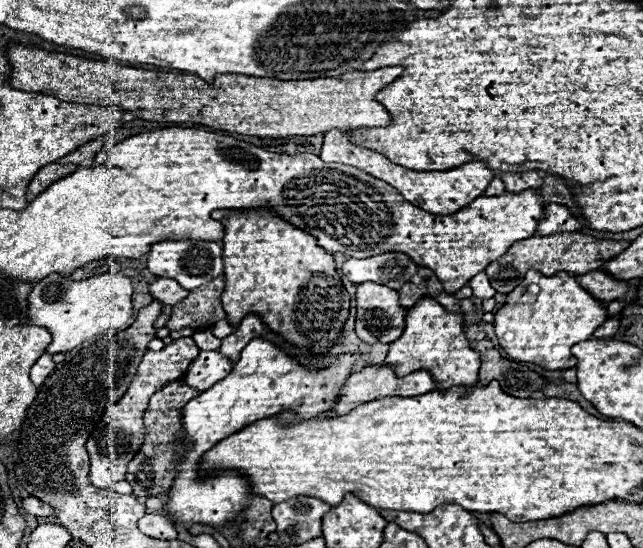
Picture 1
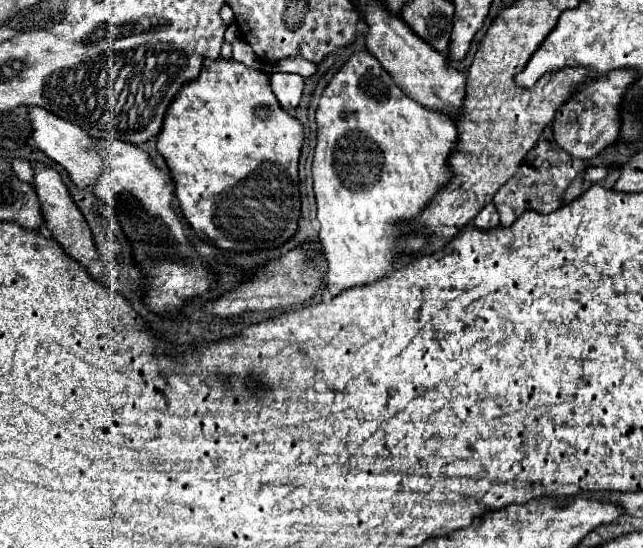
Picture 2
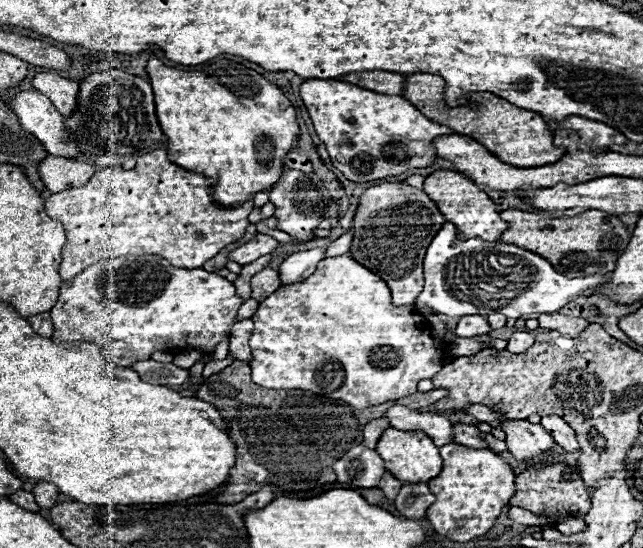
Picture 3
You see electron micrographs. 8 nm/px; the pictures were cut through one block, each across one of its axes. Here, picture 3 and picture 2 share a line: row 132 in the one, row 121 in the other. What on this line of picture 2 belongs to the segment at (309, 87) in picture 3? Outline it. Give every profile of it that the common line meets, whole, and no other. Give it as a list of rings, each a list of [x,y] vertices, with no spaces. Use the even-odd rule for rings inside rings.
[[[356,52],[348,64],[332,78],[332,82],[326,86],[318,112],[316,112],[316,124],[318,124],[318,144],[316,144],[316,152],[314,152],[314,164],[312,164],[312,174],[314,174],[314,192],[316,192],[316,202],[318,202],[318,222],[320,222],[320,244],[322,244],[322,254],[326,258],[326,292],[330,296],[338,296],[340,292],[352,288],[352,286],[364,286],[364,284],[372,284],[380,278],[384,278],[392,264],[414,256],[418,252],[422,252],[430,240],[430,232],[428,230],[408,230],[404,234],[402,224],[410,222],[414,218],[418,218],[424,212],[424,206],[428,206],[432,202],[432,198],[436,196],[438,190],[442,190],[452,178],[454,172],[448,166],[448,156],[452,154],[452,150],[458,144],[458,132],[456,132],[456,124],[448,118],[448,116],[440,116],[438,112],[430,112],[426,108],[422,108],[420,104],[416,104],[414,100],[410,100],[390,78],[390,74],[380,66],[380,62],[370,56],[368,52]]]

